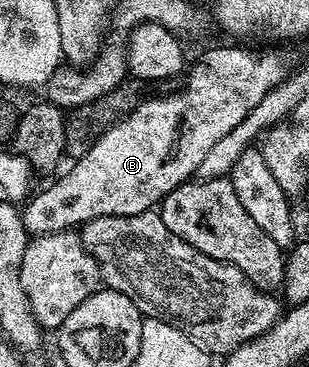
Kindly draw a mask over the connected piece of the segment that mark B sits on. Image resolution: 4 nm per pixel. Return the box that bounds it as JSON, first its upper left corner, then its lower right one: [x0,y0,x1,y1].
[21,46,289,235]

